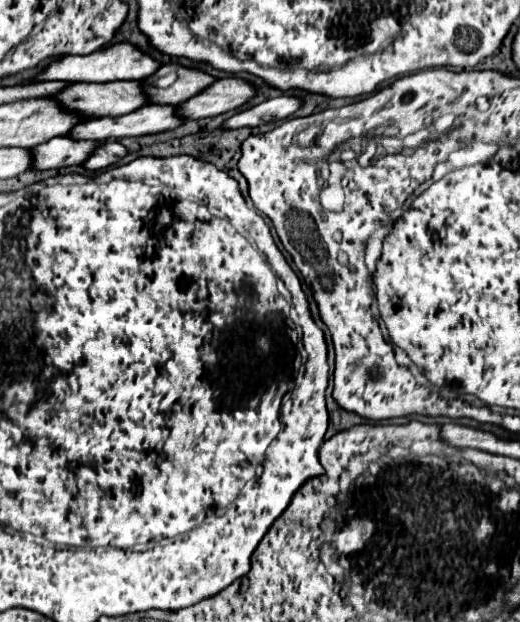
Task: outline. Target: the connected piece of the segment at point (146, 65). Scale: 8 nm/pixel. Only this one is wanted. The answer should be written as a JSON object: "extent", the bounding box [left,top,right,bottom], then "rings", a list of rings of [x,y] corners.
{"extent":[31,44,159,82],"rings":[[[113,44],[109,48],[97,50],[87,56],[63,56],[51,62],[43,72],[39,72],[31,82],[47,82],[47,80],[61,80],[61,82],[115,82],[115,80],[145,80],[159,68],[159,62],[151,56],[143,54],[139,48],[131,48],[131,44]]]}

